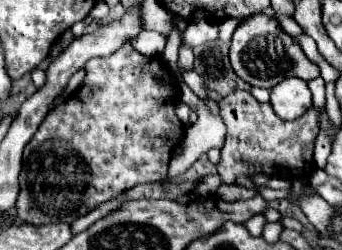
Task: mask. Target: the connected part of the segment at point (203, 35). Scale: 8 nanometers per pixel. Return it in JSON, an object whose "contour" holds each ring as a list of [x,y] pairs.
{"contour":[[[201,19],[197,22],[188,23],[187,29],[181,35],[181,44],[187,44],[187,46],[194,48],[216,40],[218,37],[218,25],[215,22],[208,23],[210,21]]]}

